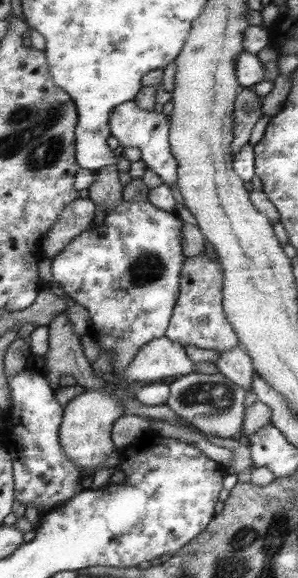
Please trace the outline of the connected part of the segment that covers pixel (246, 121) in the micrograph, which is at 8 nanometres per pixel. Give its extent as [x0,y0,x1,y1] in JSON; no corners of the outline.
[231,87,262,156]

